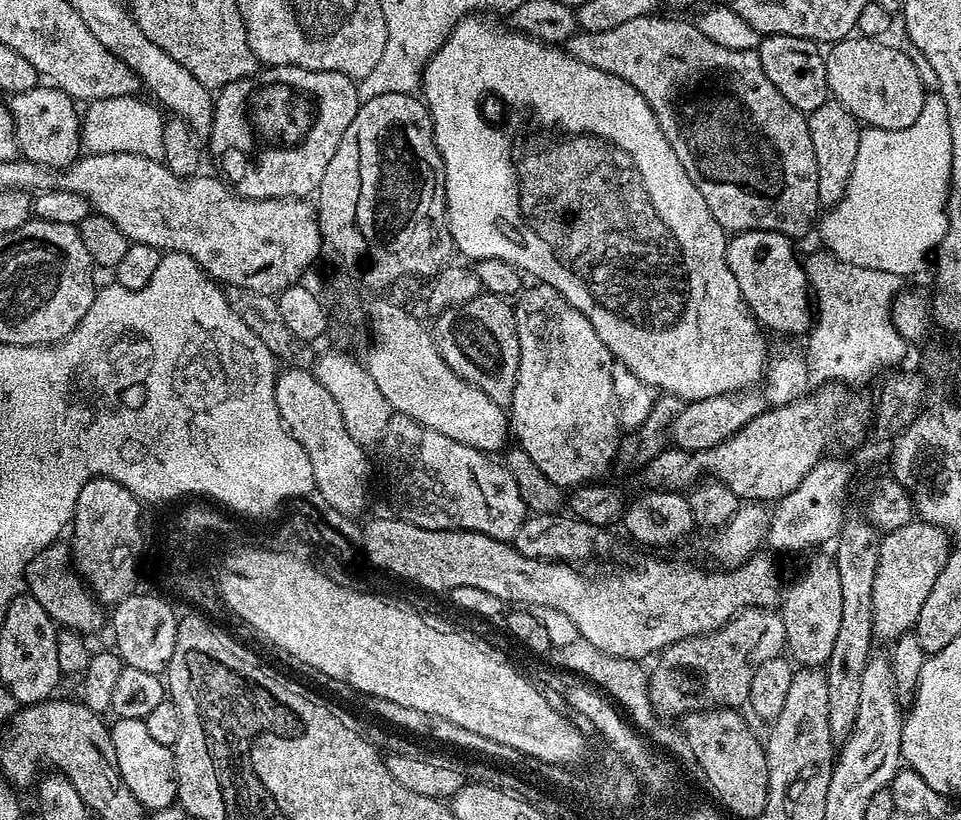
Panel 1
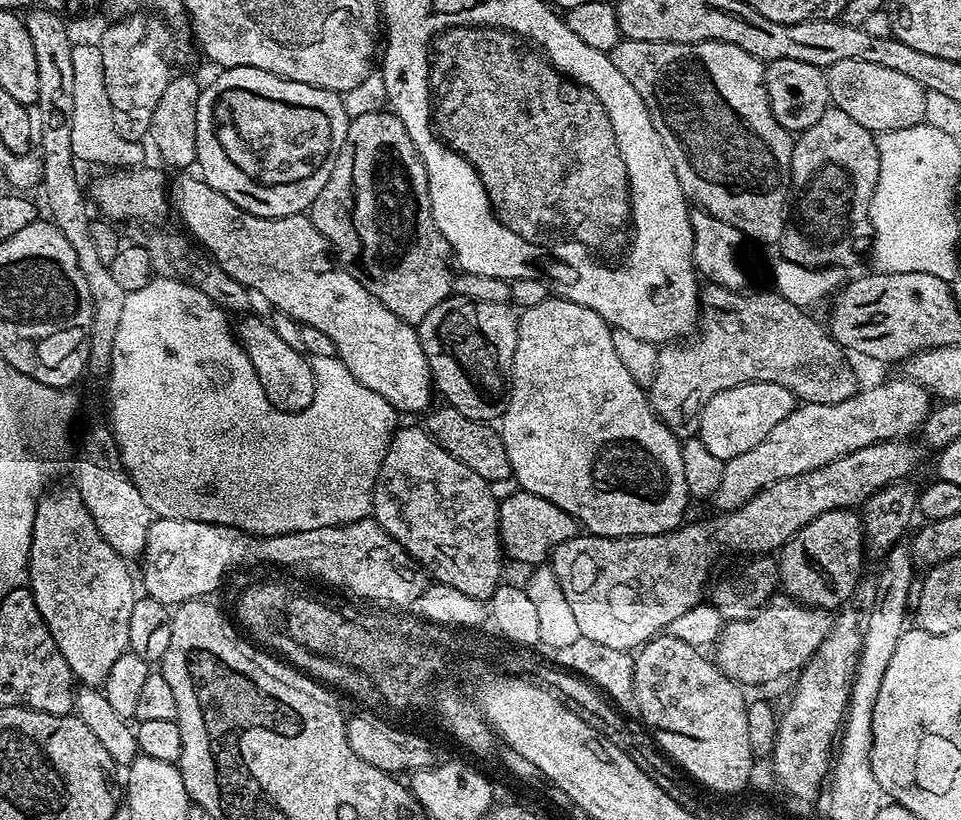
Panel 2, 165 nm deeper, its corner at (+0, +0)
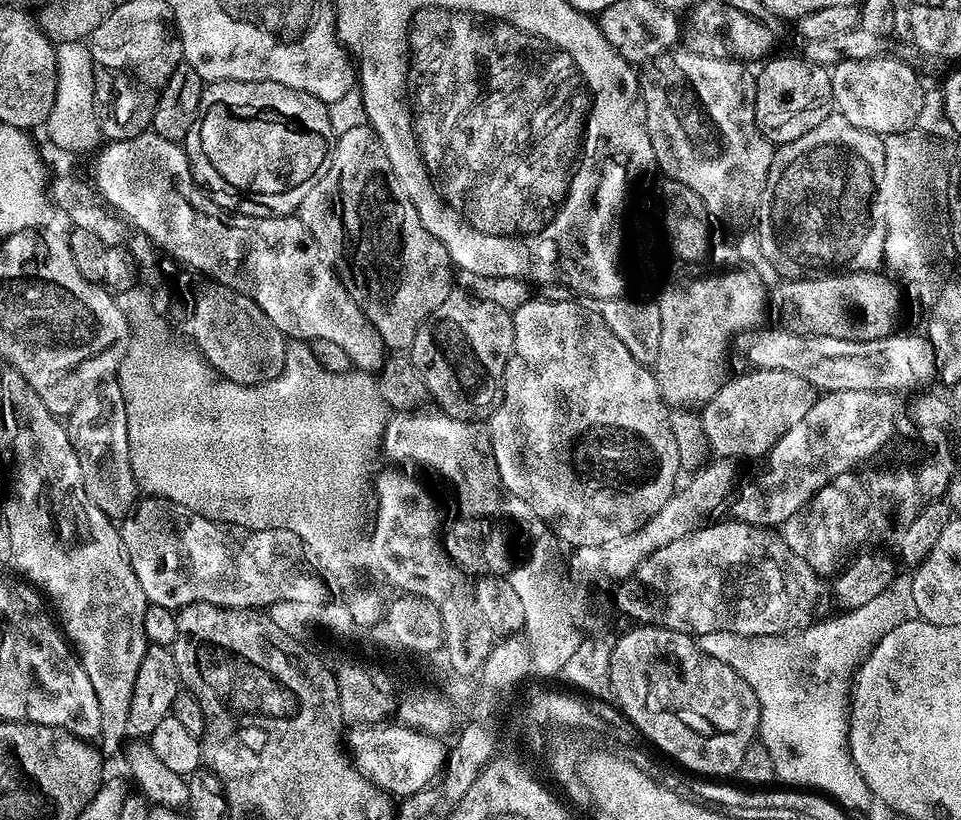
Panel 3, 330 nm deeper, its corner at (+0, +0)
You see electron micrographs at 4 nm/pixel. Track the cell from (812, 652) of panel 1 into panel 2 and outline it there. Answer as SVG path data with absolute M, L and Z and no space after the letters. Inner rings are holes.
M835 508L818 514L788 539L778 552L778 580L791 599L810 608L836 610L860 580L866 553L862 520L855 511ZM856 515L856 516L855 516Z

